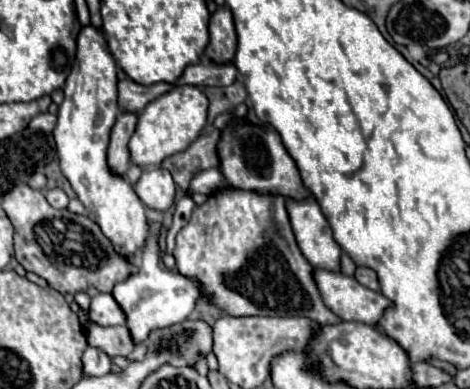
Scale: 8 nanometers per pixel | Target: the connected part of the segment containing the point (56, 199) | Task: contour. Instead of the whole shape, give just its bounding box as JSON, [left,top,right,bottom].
[45,188,69,208]

